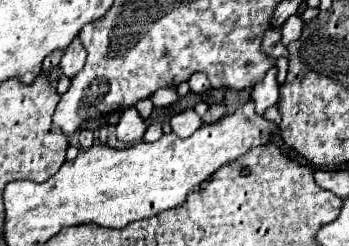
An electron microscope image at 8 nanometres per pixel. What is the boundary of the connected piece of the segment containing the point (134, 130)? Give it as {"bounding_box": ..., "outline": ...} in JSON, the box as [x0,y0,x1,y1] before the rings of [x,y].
{"bounding_box":[117,108,145,142],"outline":[[[127,108],[121,112],[119,124],[117,124],[117,138],[123,142],[139,142],[145,134],[145,120],[137,114],[135,108]]]}

